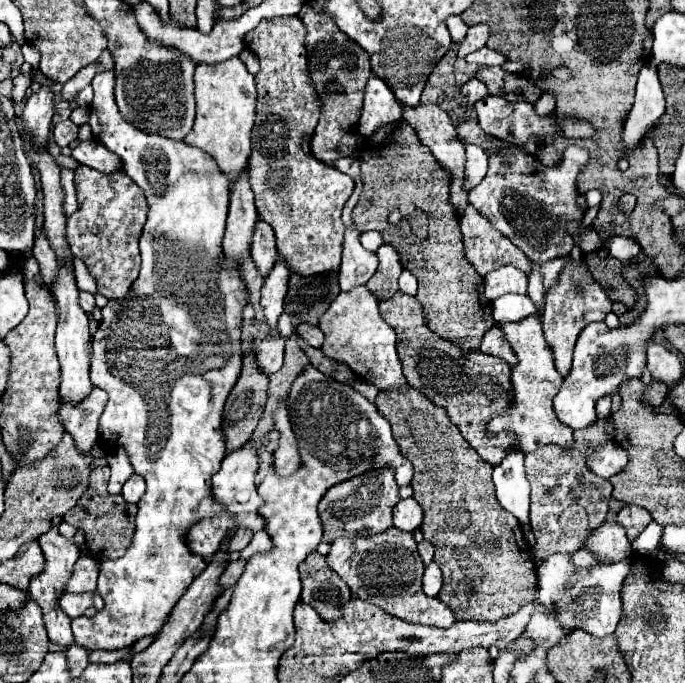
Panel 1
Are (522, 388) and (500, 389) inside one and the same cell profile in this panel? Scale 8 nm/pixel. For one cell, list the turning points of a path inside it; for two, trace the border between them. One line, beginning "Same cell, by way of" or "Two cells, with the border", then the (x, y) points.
Two cells, with the border (511, 366), (510, 376), (513, 392), (511, 403), (508, 404), (504, 413), (492, 416), (486, 422), (486, 426)

